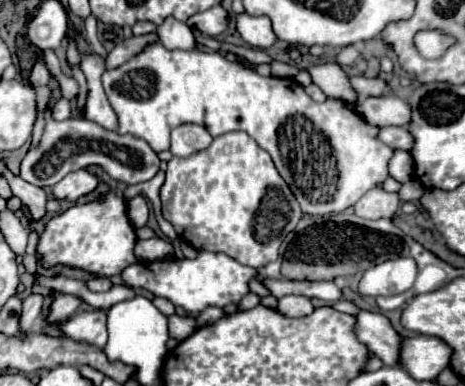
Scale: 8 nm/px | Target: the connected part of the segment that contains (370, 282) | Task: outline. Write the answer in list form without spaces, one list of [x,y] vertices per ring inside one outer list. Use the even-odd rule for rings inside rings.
[[[411,256],[387,260],[369,268],[363,274],[359,282],[359,294],[361,296],[401,294],[413,288],[415,276],[417,276],[417,264]]]

